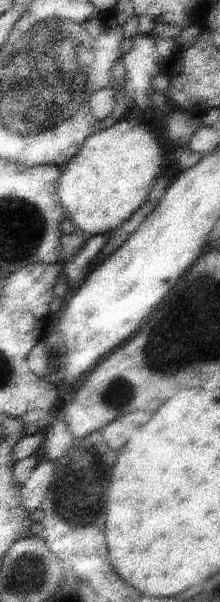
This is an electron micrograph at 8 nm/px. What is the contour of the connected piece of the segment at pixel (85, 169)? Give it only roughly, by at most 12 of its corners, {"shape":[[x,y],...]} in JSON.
{"shape":[[123,116],[89,136],[57,194],[91,238],[149,200],[163,152]]}

